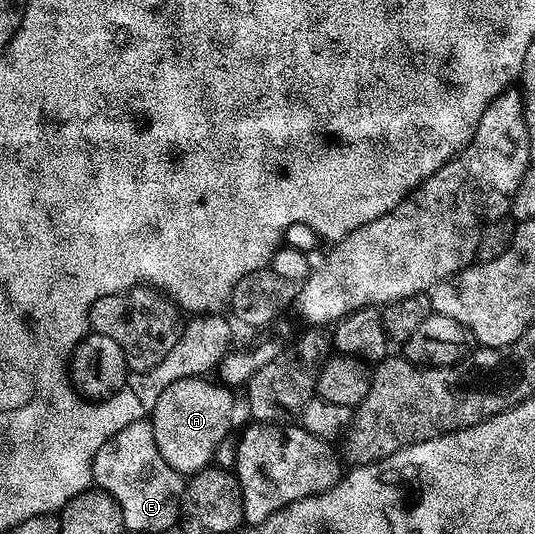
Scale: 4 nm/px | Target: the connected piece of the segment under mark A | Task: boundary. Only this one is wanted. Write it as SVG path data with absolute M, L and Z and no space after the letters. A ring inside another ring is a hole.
M189 376L180 378L180 382L172 382L172 386L156 398L156 406L148 416L152 434L156 434L156 450L160 450L160 458L164 458L172 470L183 474L200 472L207 467L220 442L231 435L235 393L221 382L212 384L208 381L200 376Z

